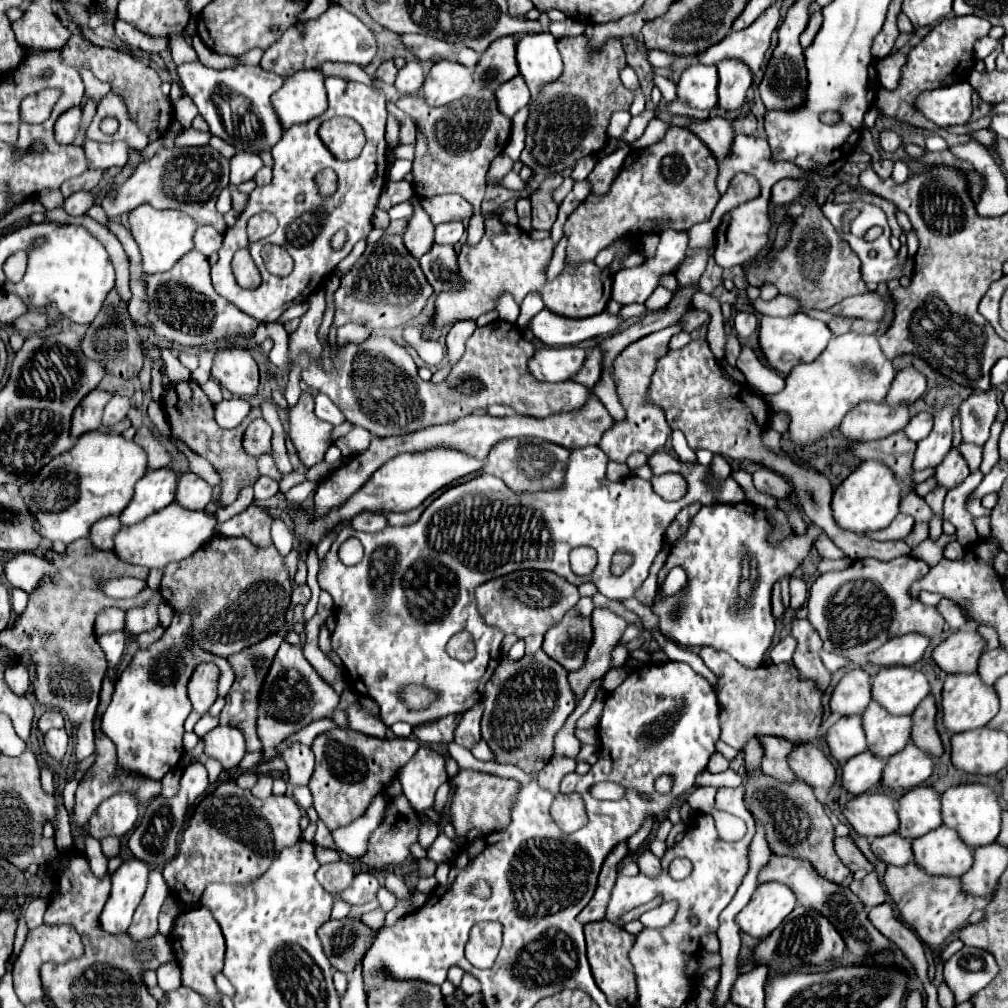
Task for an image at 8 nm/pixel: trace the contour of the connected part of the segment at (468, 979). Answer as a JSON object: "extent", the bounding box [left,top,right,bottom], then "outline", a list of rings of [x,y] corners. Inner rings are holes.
{"extent":[460,974,480,996],"outline":[[[464,974],[464,978],[462,978],[462,984],[460,984],[460,988],[464,990],[464,994],[466,996],[470,996],[470,994],[476,994],[476,992],[480,992],[480,984],[478,984],[478,980],[472,976],[472,974]]]}

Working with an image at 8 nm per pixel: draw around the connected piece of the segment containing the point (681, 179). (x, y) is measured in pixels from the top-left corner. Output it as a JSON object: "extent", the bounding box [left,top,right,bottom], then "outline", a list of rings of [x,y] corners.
{"extent":[564,126,720,260],"outline":[[[672,126],[666,136],[642,150],[632,150],[620,174],[610,184],[610,190],[606,194],[588,196],[566,220],[564,232],[568,234],[568,248],[566,258],[576,260],[594,260],[600,250],[610,246],[616,238],[624,234],[660,234],[664,228],[676,228],[676,230],[690,230],[694,224],[702,224],[710,220],[716,202],[720,200],[720,192],[716,188],[718,178],[718,166],[716,156],[710,152],[704,142],[692,134],[688,128]]]}

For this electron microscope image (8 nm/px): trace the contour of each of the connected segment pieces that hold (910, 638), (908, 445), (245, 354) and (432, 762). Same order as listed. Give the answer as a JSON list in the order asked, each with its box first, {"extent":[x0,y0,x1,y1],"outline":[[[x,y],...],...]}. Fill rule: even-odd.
[{"extent":[868,634,932,666],"outline":[[[906,634],[888,640],[882,648],[868,654],[872,664],[896,666],[896,664],[916,664],[922,660],[922,654],[932,644],[932,638],[926,634]]]},{"extent":[848,432,916,490],"outline":[[[896,432],[896,434],[890,434],[880,440],[872,440],[872,442],[848,442],[848,448],[860,460],[874,458],[892,466],[892,470],[908,486],[908,490],[914,490],[912,460],[914,460],[916,444],[908,440],[904,432]]]},{"extent":[212,350,258,398],"outline":[[[222,350],[214,356],[212,376],[222,388],[238,398],[250,398],[258,392],[258,366],[248,350]]]},{"extent":[398,746,448,814],"outline":[[[426,746],[398,774],[402,792],[418,814],[432,808],[436,790],[448,781],[444,758]]]}]

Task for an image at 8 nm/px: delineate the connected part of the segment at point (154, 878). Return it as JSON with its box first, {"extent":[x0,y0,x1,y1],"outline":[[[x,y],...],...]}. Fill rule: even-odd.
{"extent":[128,868,170,940],"outline":[[[154,868],[150,872],[150,882],[148,882],[148,890],[144,894],[144,900],[136,908],[134,920],[128,928],[128,934],[134,940],[144,940],[144,938],[150,938],[152,934],[158,932],[158,914],[160,914],[162,902],[166,900],[168,892],[170,892],[168,884],[164,882],[160,870]]]}

